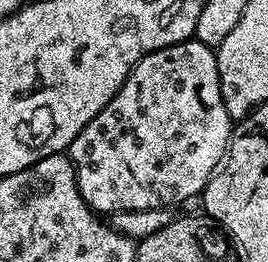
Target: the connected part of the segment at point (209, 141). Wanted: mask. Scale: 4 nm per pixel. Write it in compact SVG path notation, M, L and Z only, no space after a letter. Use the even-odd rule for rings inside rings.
M193 38L148 54L130 72L120 90L76 134L68 155L74 164L78 189L84 202L99 214L152 210L173 205L173 200L190 200L199 195L226 159L232 121L220 90L215 49Z

